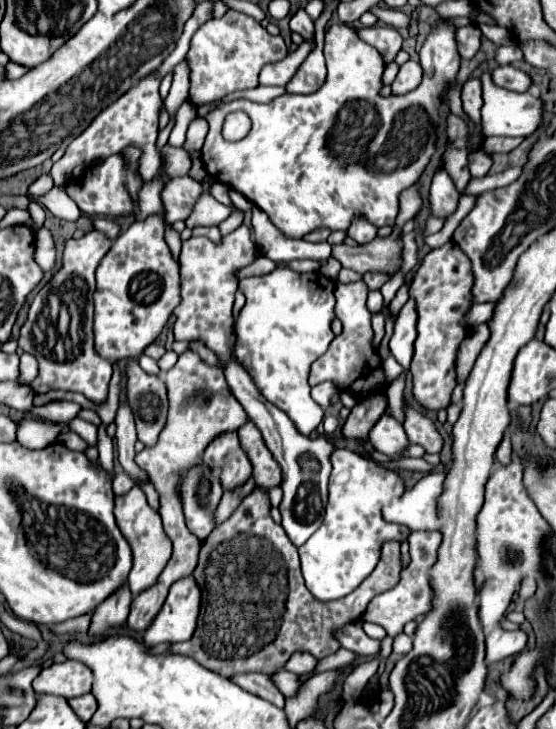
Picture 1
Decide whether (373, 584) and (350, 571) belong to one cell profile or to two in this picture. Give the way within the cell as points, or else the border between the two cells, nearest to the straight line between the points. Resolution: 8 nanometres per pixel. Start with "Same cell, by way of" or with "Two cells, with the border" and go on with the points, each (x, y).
Two cells, with the border (299, 553), (301, 572), (310, 593), (322, 601), (333, 602), (344, 600), (346, 595), (352, 593), (374, 571), (380, 560), (384, 543), (400, 542)

